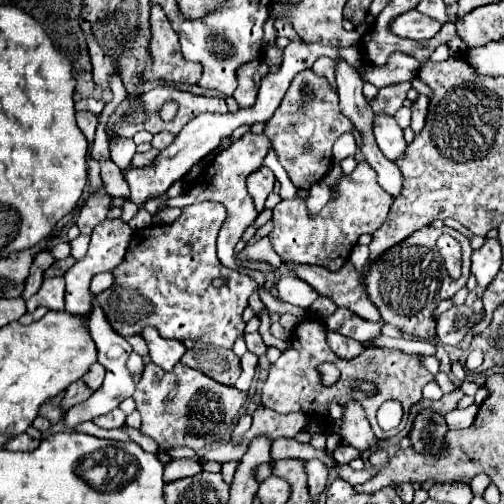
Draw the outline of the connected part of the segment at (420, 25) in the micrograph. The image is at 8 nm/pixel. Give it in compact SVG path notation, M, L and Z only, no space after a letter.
M416 10L404 12L392 22L392 32L402 38L410 38L410 40L428 40L432 38L432 34L438 34L440 28L442 24L438 20L426 14L420 14Z

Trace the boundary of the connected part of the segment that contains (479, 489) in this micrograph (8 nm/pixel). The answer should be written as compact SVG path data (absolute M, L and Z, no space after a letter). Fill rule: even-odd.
M476 474L476 476L470 480L470 486L472 486L474 496L482 496L484 490L486 490L490 484L492 484L492 480L490 480L488 474Z

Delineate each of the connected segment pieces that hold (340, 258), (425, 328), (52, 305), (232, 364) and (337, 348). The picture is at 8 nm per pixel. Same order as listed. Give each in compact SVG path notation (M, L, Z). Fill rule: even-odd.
M366 162L358 164L352 174L344 176L338 186L332 188L332 198L313 218L306 208L308 194L308 190L298 188L292 200L280 200L276 204L276 208L272 210L274 228L268 238L283 260L324 266L330 272L336 272L344 266L350 250L356 246L362 234L372 234L382 226L392 206L392 196L380 188L380 184L376 182L376 172Z
M426 226L422 230L416 230L404 242L398 242L396 246L388 248L384 254L380 254L366 270L366 296L368 300L378 308L382 322L394 324L406 334L418 336L418 338L436 338L436 320L434 310L444 298L452 298L468 280L470 274L470 240L456 232L454 228L432 228ZM440 234L454 236L462 246L462 274L458 280L450 278L444 260L438 252L436 240Z
M46 278L42 288L26 300L28 312L34 312L38 306L50 310L64 310L64 278Z
M198 344L192 350L186 350L180 362L194 370L204 372L206 376L224 386L234 386L234 382L240 376L240 358L232 350L218 346Z
M328 332L328 344L340 358L354 358L356 354L360 354L360 350L364 350L360 342L344 338L342 334L336 332Z

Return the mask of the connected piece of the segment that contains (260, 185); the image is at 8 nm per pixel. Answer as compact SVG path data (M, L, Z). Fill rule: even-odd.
M262 166L260 170L256 170L256 172L252 172L252 174L248 176L246 186L248 186L248 192L250 192L250 196L252 196L258 214L264 210L264 200L266 200L266 196L272 192L274 182L276 182L276 178L274 178L272 170L266 168L266 166Z

